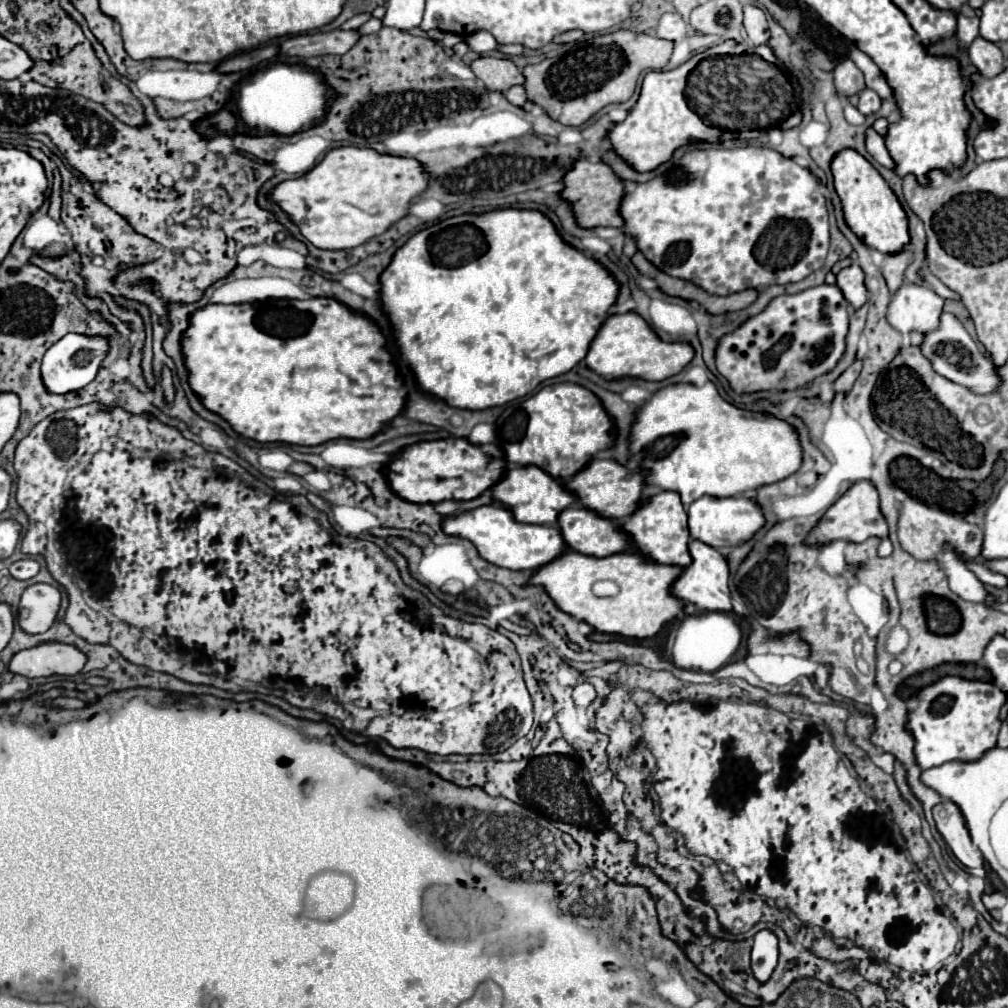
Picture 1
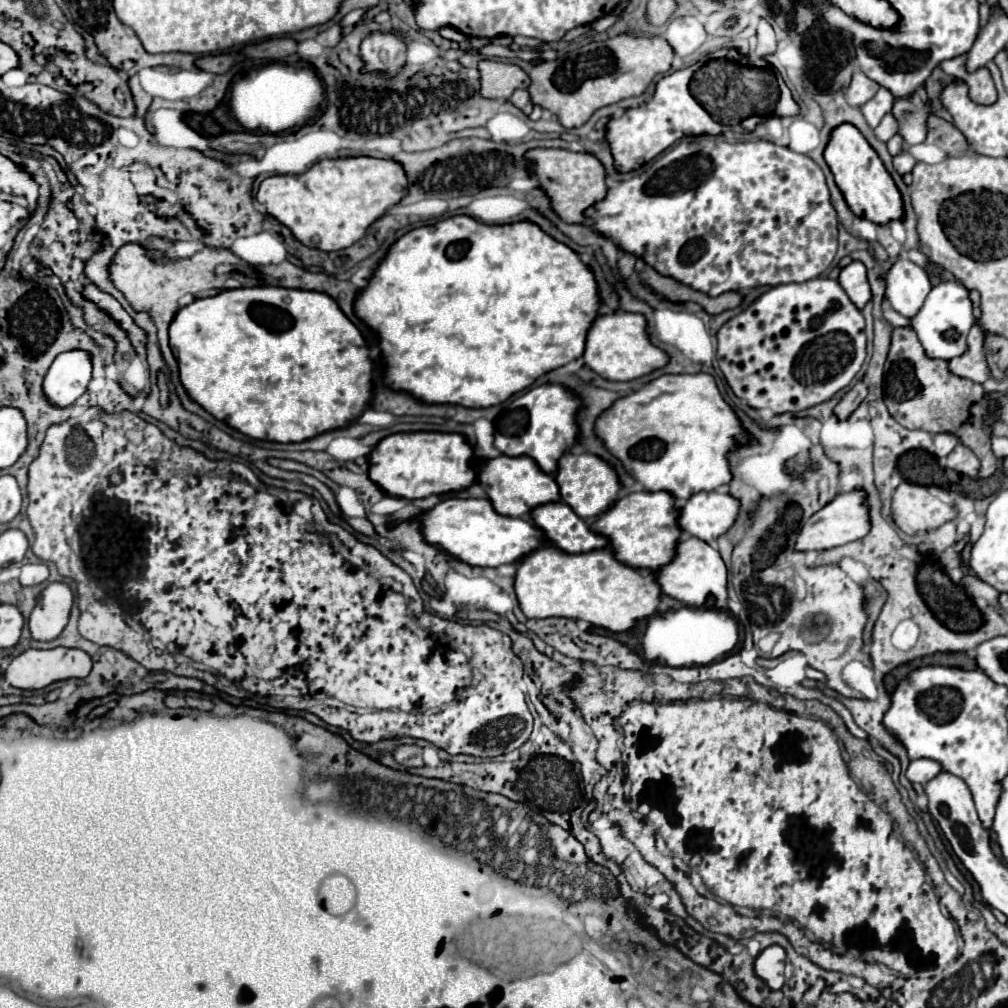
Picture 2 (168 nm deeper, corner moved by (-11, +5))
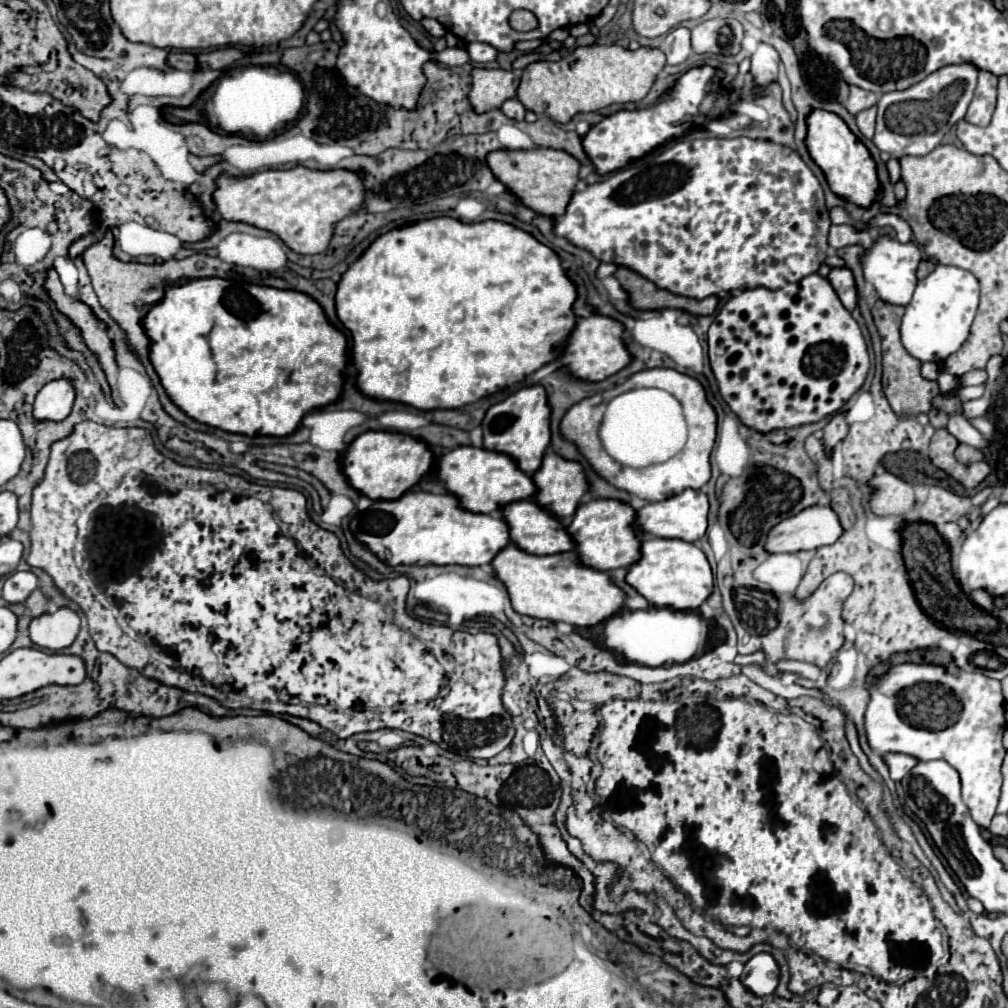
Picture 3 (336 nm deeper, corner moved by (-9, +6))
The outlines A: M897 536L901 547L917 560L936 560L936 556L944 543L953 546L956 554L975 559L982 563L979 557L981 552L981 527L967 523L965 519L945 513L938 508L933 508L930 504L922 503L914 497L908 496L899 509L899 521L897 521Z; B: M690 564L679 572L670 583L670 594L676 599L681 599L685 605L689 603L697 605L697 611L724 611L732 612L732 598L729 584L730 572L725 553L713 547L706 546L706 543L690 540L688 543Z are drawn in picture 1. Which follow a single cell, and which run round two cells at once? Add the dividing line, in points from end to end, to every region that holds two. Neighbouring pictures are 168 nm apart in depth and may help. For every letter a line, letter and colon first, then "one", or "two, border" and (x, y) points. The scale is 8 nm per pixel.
A: one
B: one

